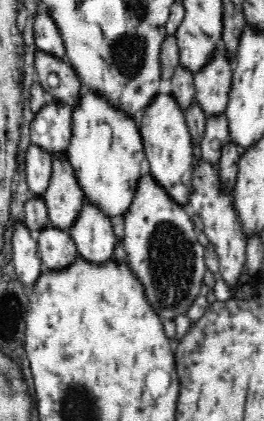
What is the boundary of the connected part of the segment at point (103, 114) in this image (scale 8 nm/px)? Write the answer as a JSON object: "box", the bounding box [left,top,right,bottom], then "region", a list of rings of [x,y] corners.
{"box":[66,84,147,219],"region":[[[82,84],[81,100],[72,108],[72,133],[66,150],[81,191],[111,219],[122,215],[132,205],[135,191],[147,167],[139,121],[109,103],[103,96],[91,92]]]}

